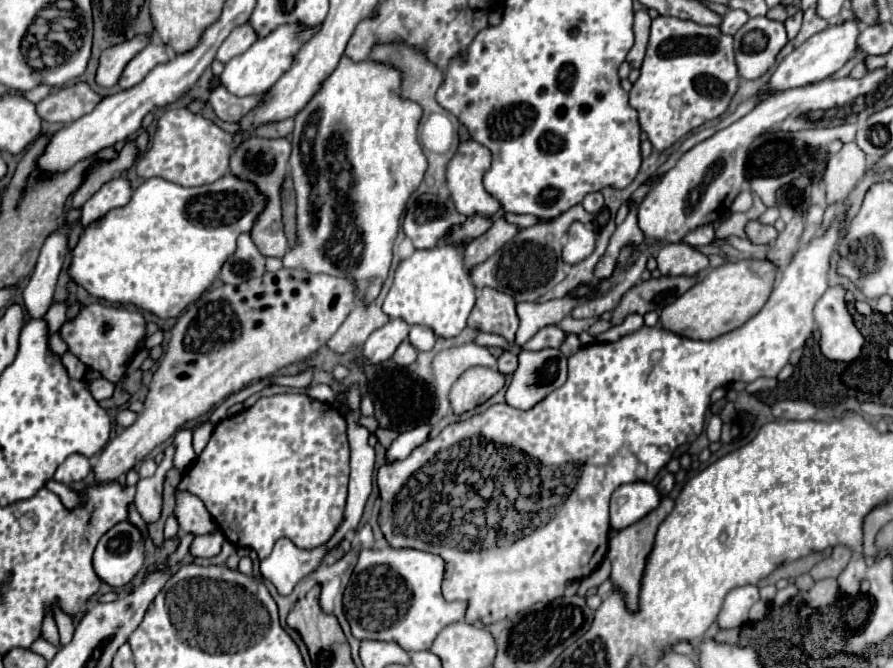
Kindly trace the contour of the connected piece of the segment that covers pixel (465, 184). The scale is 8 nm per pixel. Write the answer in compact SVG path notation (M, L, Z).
M466 140L458 146L456 154L452 156L452 160L446 164L446 188L450 192L450 198L456 206L456 210L464 216L486 216L492 218L500 206L498 202L494 202L494 198L490 198L490 194L486 194L484 186L482 186L482 174L486 172L486 166L490 166L490 150L486 150L482 144L474 142L474 140Z

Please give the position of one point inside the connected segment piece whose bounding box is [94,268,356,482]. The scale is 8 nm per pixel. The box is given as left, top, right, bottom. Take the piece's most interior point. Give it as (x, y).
(232, 335)

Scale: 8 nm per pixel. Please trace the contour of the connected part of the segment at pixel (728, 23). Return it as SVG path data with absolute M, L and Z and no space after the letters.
M728 10L724 16L722 16L722 22L720 22L720 32L722 34L730 34L734 36L748 20L748 14L744 10Z

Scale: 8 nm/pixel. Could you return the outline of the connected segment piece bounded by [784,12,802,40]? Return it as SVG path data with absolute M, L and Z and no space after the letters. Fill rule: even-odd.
M796 12L792 18L788 18L786 22L786 30L788 30L788 38L792 40L796 34L798 34L798 30L800 30L800 24L802 24L802 12Z

